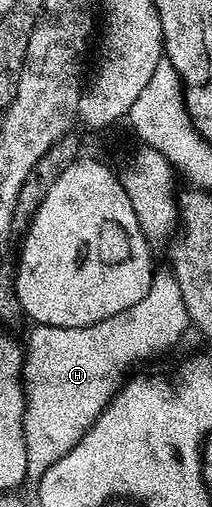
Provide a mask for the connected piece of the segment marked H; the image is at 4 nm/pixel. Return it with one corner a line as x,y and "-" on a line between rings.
157,268
152,274
150,291
134,303
134,307
126,307
126,311
118,311
110,319
102,319
86,327
54,327
53,325
36,325
33,333
26,341
24,355
24,442
26,443
27,480
39,482
40,477
66,451
70,451
86,435
98,415
104,410
116,390
124,384
130,371
135,370
139,361
148,361
167,349
172,349
180,341
180,336
190,329
186,303
182,303
182,287
178,287
178,279
171,268

